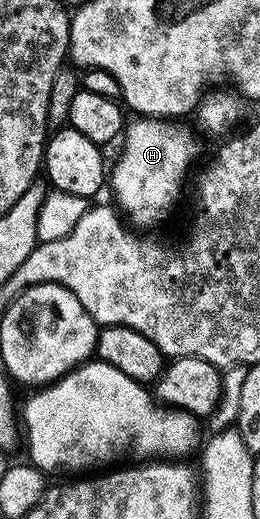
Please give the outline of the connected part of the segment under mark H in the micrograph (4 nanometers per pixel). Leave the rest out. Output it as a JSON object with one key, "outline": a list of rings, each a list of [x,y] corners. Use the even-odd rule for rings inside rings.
{"outline":[[[140,118],[127,127],[122,142],[124,155],[116,171],[113,174],[111,171],[110,190],[116,193],[115,205],[133,227],[152,226],[162,221],[184,190],[184,177],[200,154],[200,142],[196,139],[195,129],[187,130],[180,125],[184,124],[176,120]]]}

